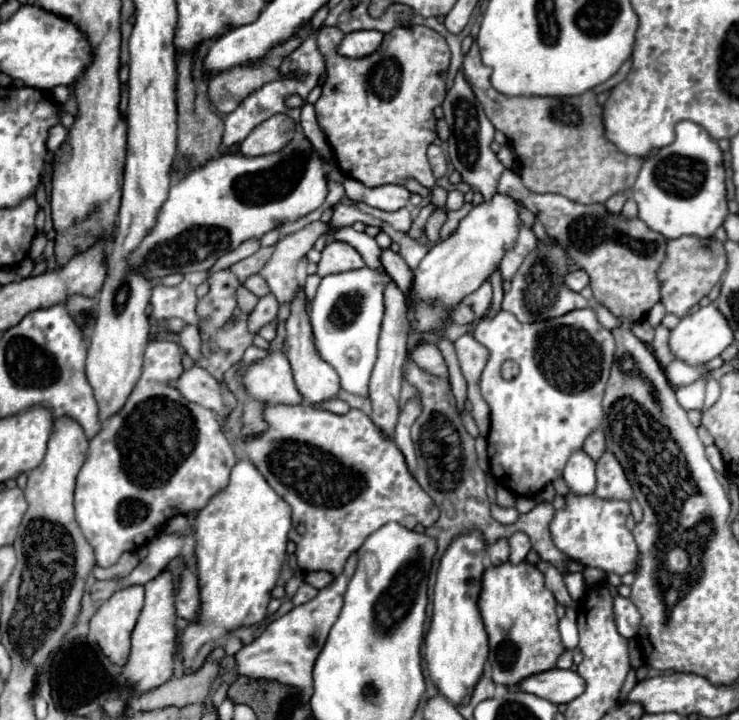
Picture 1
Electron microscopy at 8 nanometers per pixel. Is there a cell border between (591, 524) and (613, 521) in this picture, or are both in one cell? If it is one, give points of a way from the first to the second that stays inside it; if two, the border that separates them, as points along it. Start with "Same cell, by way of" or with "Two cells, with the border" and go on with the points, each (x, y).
Same cell, by way of (602, 523)

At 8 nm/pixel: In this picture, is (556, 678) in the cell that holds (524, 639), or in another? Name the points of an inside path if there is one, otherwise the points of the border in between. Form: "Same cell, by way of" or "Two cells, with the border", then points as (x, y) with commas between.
Two cells, with the border (509, 689), (511, 686), (520, 683), (522, 679), (530, 677), (530, 675), (556, 668)

